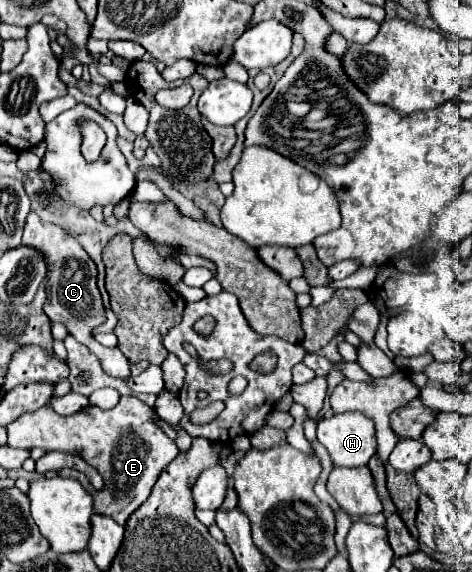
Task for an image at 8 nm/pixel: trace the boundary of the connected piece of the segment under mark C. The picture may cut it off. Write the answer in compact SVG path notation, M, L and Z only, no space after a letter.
M30 212L28 214L28 220L24 224L24 236L22 236L22 244L24 246L30 246L30 248L38 248L40 252L44 252L48 256L48 274L52 276L50 278L50 284L48 284L48 302L44 306L44 312L48 314L48 318L52 322L62 322L68 332L82 344L86 344L92 353L98 356L100 360L100 366L104 368L106 374L114 376L114 378L128 378L130 376L130 362L122 356L122 352L118 347L108 348L102 344L98 344L92 336L92 330L102 324L106 320L106 314L104 314L104 304L102 304L102 296L98 292L98 286L96 286L96 264L90 260L90 256L84 252L84 248L80 244L76 244L76 238L68 236L68 232L64 232L62 228L56 228L56 224L48 224L44 220L40 220L40 216L36 216L36 212Z

